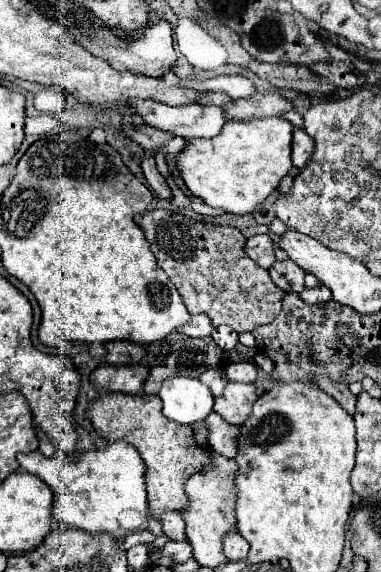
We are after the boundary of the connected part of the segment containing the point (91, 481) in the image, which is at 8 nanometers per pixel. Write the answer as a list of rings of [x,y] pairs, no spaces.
[[[107,442],[101,450],[87,450],[77,458],[63,460],[59,456],[47,458],[41,450],[31,454],[17,454],[19,466],[39,476],[57,496],[55,516],[73,528],[81,528],[89,534],[109,532],[117,538],[125,538],[131,532],[147,528],[147,492],[145,492],[145,464],[137,450],[123,442]]]

